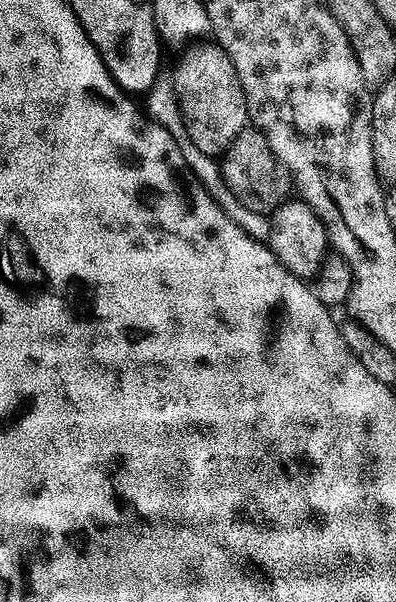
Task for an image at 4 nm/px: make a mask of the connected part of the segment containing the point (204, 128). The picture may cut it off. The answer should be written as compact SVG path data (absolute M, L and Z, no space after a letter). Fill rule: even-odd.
M207 41L188 46L179 64L174 64L176 95L190 140L202 152L219 157L234 141L237 133L248 126L247 102L241 81L233 69L233 61L225 49L221 49L214 41L203 42Z

